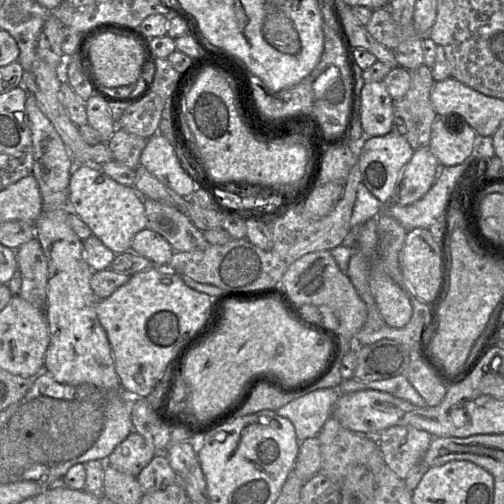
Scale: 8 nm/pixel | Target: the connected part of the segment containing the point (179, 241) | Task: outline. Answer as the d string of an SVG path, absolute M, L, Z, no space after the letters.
M143 198L146 228L162 235L174 251L203 251L210 244L203 231L191 222L189 217L173 206Z

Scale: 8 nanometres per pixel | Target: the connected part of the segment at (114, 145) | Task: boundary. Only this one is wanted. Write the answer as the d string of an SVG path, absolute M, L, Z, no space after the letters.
M116 129L108 141L113 160L135 169L140 164L141 153L146 146L148 138Z

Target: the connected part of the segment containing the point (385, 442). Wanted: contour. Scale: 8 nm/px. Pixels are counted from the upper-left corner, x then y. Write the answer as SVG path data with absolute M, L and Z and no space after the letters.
M392 426L377 436L386 464L401 479L419 463L434 437L412 426Z

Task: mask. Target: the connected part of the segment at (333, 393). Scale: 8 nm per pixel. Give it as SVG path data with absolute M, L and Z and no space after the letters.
M323 388L304 394L275 412L291 421L299 442L316 437L327 419L332 416L339 391Z

